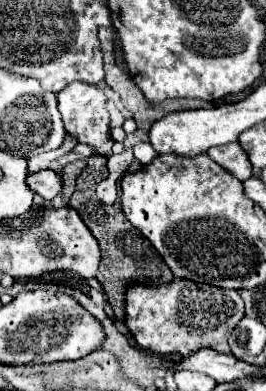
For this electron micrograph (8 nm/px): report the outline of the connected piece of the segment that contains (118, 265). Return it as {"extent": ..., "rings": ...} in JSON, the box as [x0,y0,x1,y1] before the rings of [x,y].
{"extent":[69,154,173,322],"rings":[[[95,154],[95,156],[87,158],[85,168],[77,176],[75,192],[69,198],[69,206],[79,212],[79,216],[89,226],[89,230],[93,232],[93,236],[97,238],[97,242],[101,246],[101,264],[97,270],[97,280],[105,290],[105,296],[115,312],[115,318],[119,322],[123,322],[125,320],[125,288],[129,286],[129,282],[143,282],[143,284],[147,282],[147,284],[159,286],[159,284],[171,282],[173,274],[167,268],[167,264],[163,262],[163,258],[157,254],[153,244],[137,228],[133,228],[133,224],[125,218],[119,200],[115,204],[107,206],[99,198],[95,198],[95,186],[107,174],[109,174],[109,170],[107,170],[105,156]]]}

